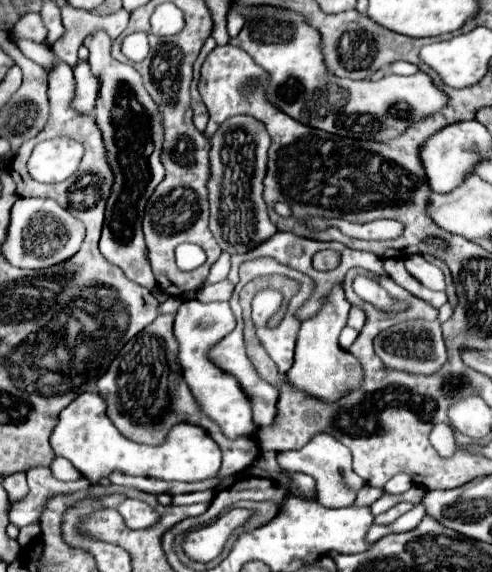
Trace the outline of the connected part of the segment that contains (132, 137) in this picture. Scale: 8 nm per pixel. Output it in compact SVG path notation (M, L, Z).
M105 32L91 34L91 38L85 40L85 46L91 52L87 62L99 80L95 118L103 132L107 160L115 172L115 184L107 200L99 252L107 262L121 268L129 280L153 290L157 282L149 266L141 218L149 196L165 176L165 168L159 160L163 148L163 116L159 114L159 106L155 106L153 98L147 94L141 74L133 66L121 64L111 56L111 38Z

